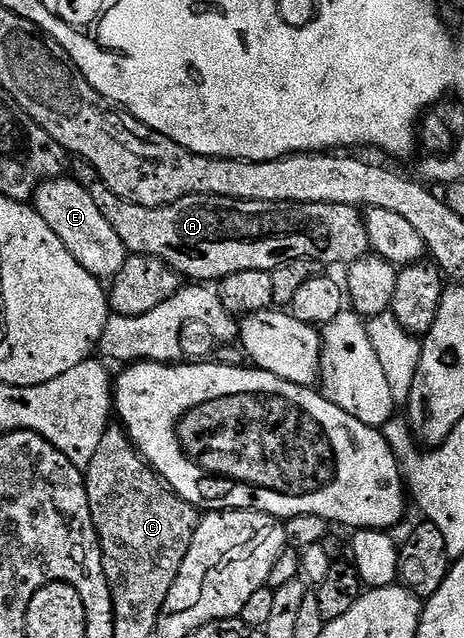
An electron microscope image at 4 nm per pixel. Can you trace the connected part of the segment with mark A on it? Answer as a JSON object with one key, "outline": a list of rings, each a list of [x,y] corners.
{"outline":[[[83,162],[77,163],[74,178],[87,187],[90,198],[102,210],[102,218],[114,226],[114,234],[122,238],[129,253],[134,256],[153,256],[192,282],[219,282],[242,270],[262,270],[272,273],[284,264],[296,260],[315,261],[317,265],[341,264],[347,266],[369,255],[368,235],[364,212],[354,206],[341,204],[287,204],[286,202],[254,202],[235,200],[225,196],[187,196],[173,204],[147,208],[118,198],[100,181],[94,169]]]}

